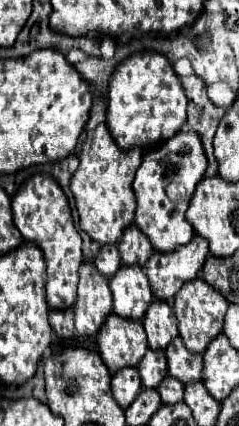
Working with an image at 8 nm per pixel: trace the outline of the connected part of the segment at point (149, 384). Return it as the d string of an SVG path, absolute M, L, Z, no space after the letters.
M148 350L142 362L138 364L138 372L146 388L158 388L162 378L168 374L168 362L164 350Z

